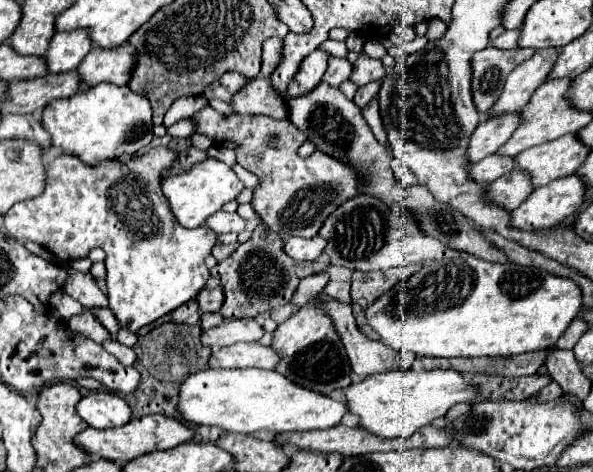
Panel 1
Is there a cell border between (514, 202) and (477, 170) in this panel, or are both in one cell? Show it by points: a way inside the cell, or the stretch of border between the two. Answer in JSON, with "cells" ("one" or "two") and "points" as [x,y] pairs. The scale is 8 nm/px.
{"cells":"two","points":[[487,184],[491,184],[494,180],[500,178],[500,176],[508,175],[510,172],[512,172],[512,170],[514,170],[515,167],[517,167]]}

